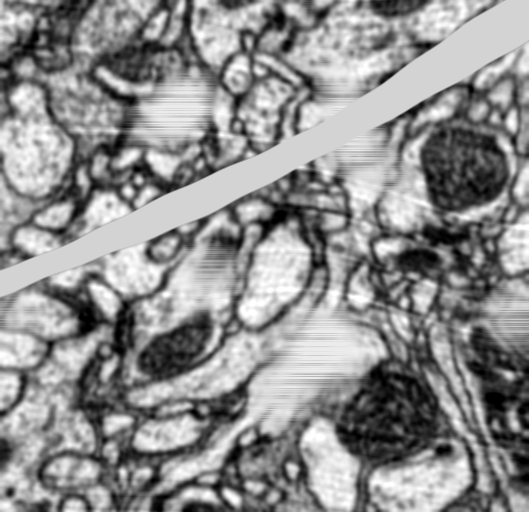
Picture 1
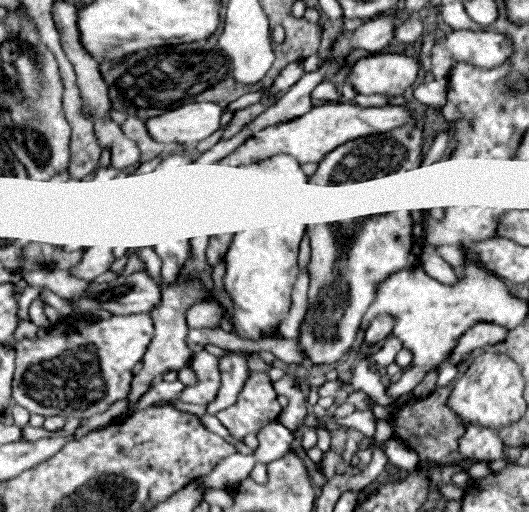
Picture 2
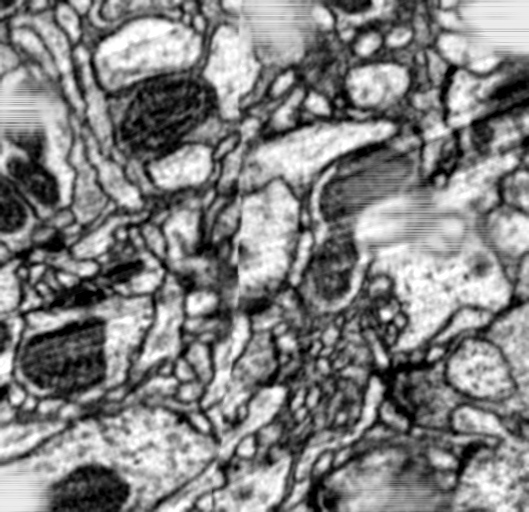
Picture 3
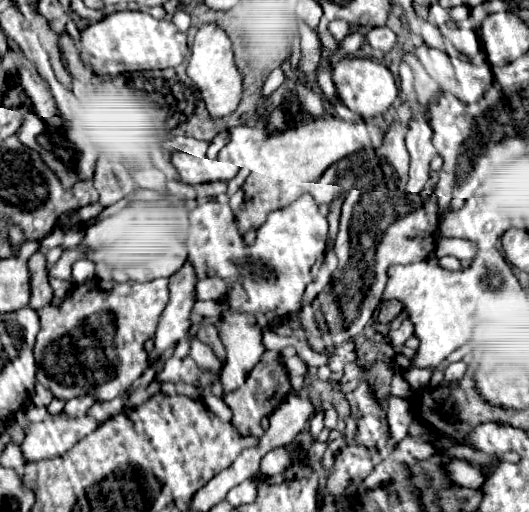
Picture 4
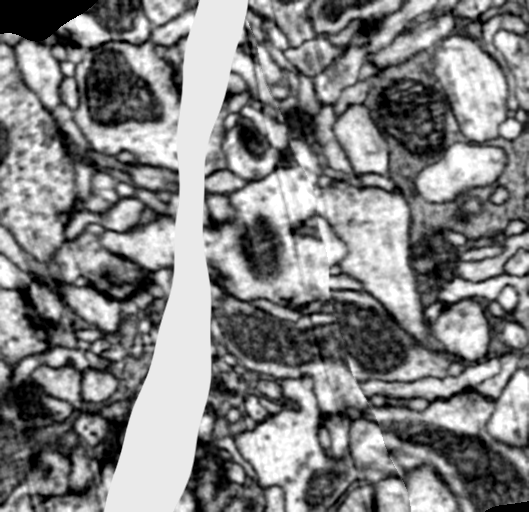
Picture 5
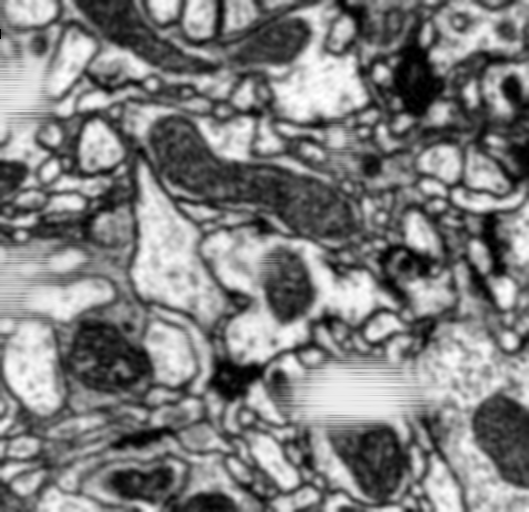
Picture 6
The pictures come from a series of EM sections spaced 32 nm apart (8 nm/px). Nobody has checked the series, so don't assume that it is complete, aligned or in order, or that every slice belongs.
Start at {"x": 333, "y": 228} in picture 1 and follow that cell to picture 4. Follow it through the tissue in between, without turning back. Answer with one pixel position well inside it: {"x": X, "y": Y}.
{"x": 212, "y": 289}

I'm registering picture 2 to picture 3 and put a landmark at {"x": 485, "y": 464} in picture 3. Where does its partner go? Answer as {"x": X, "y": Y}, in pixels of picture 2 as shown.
{"x": 484, "y": 491}

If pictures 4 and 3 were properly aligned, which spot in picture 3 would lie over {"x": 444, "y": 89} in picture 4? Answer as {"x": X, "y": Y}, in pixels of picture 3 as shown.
{"x": 456, "y": 66}

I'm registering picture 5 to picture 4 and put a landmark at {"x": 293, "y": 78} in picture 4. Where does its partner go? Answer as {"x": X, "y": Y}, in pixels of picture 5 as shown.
{"x": 455, "y": 256}

